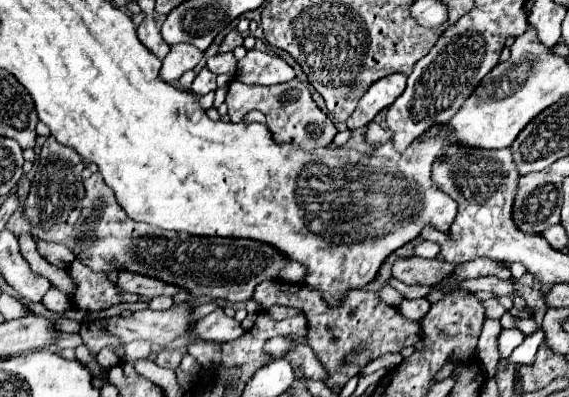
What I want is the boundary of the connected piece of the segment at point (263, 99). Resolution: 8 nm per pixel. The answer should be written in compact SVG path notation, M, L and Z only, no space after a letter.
M232 79L228 95L226 95L226 105L228 105L228 115L230 115L232 123L240 123L244 119L244 115L250 113L252 109L266 113L268 129L272 131L274 141L294 143L304 151L310 151L316 147L328 147L332 143L334 135L338 133L338 129L328 119L328 115L322 113L318 109L318 105L314 103L308 87L298 79L292 79L282 85L270 85L270 87L262 87L262 85L250 87L250 85L242 85L240 81Z

